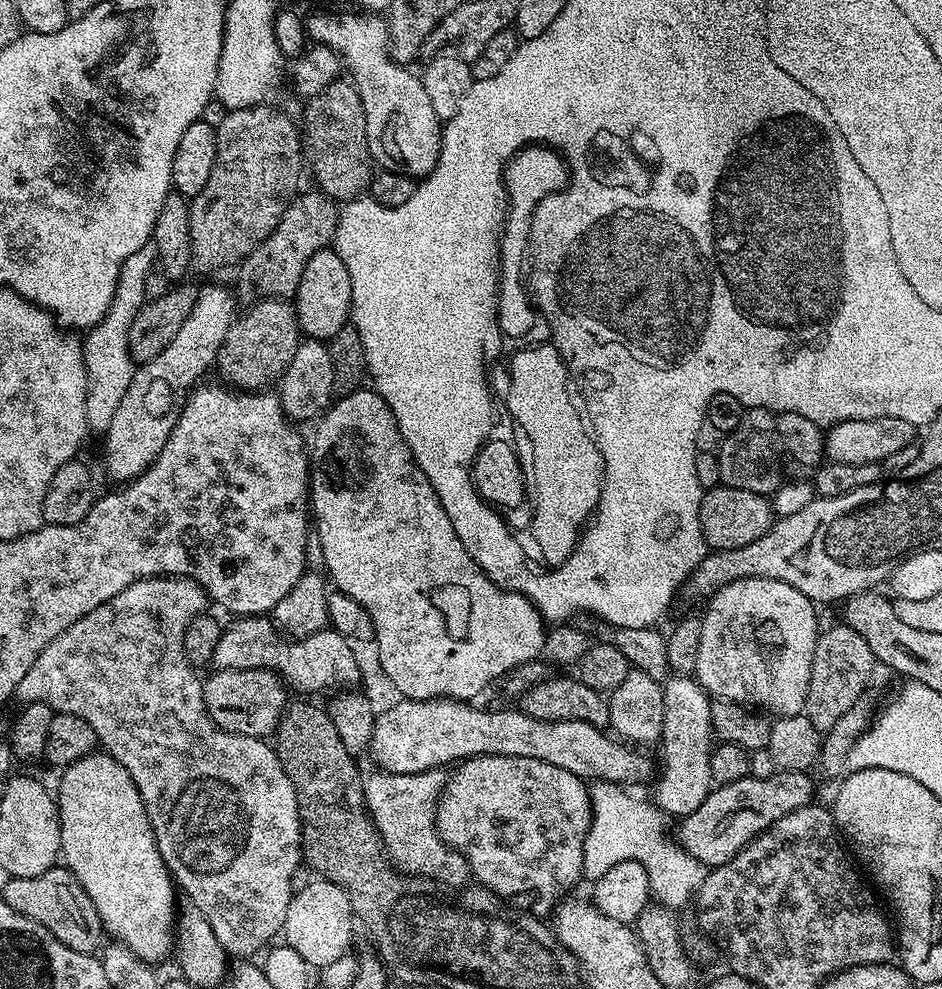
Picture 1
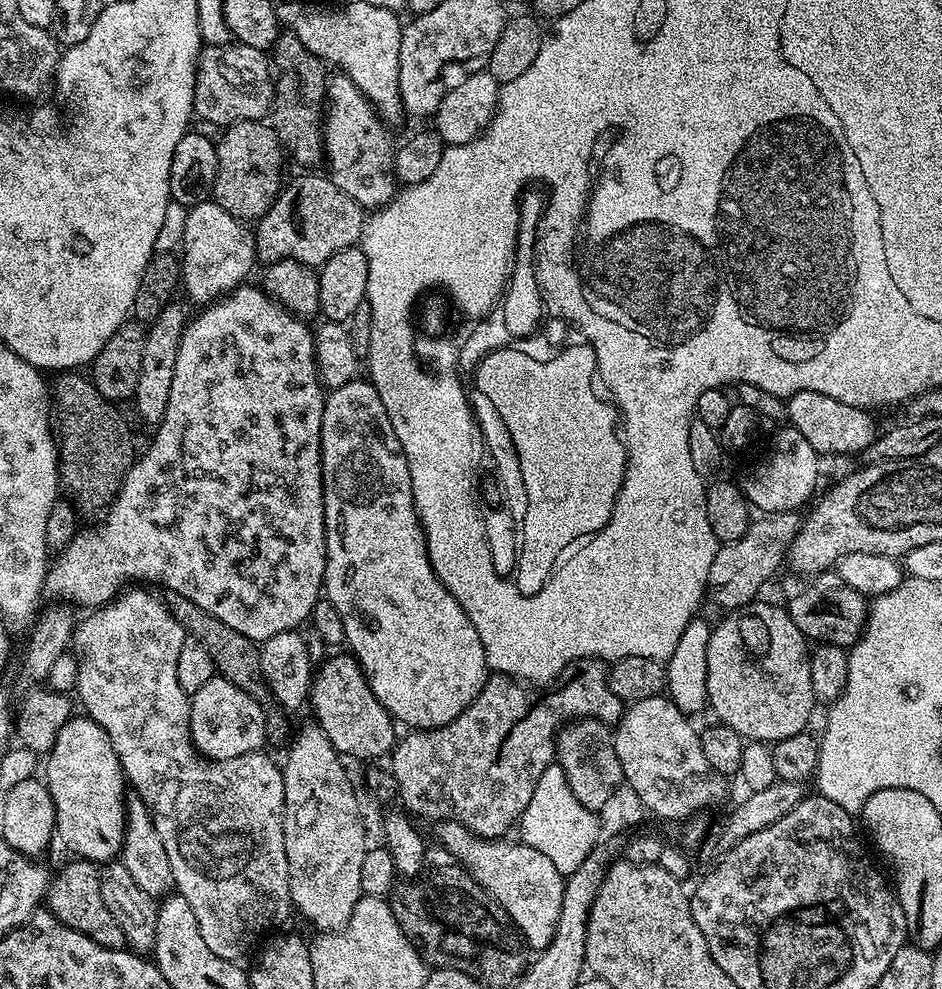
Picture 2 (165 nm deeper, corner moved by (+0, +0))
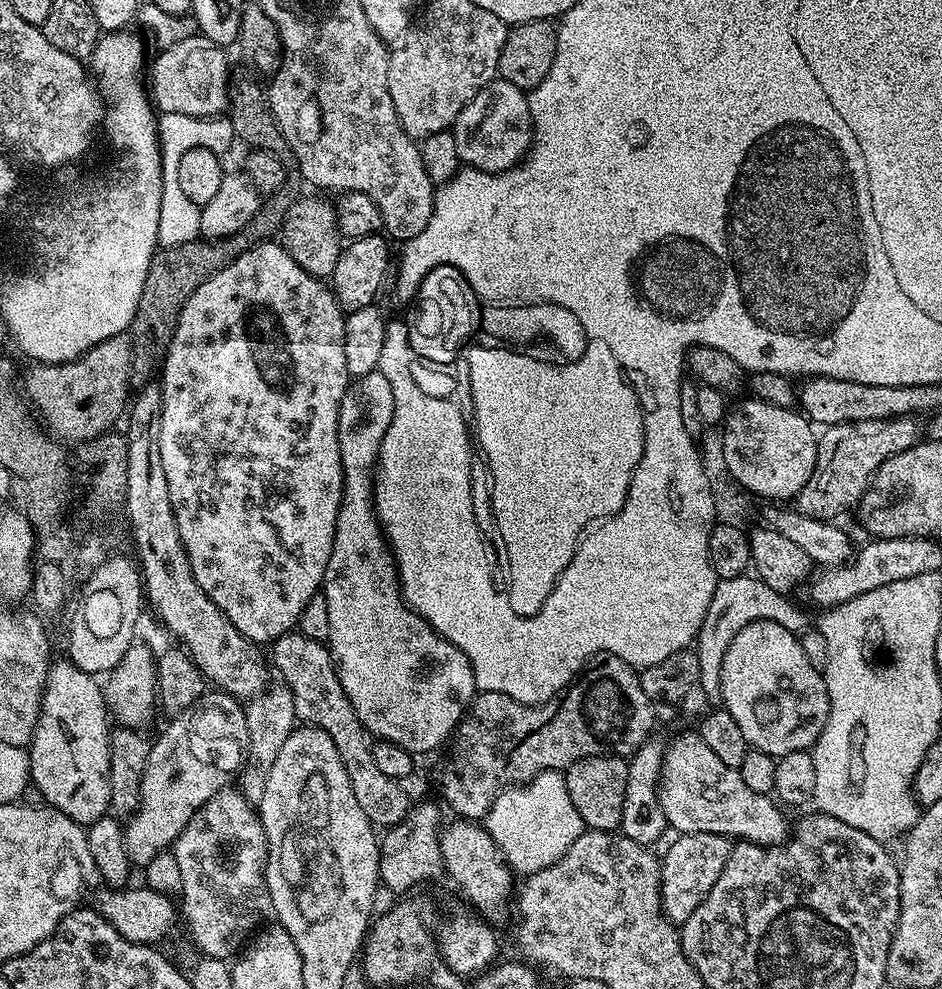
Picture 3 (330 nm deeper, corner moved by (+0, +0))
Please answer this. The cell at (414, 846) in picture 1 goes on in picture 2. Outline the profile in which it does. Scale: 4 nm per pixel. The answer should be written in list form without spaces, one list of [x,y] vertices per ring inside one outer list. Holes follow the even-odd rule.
[[[573,660],[551,686],[529,686],[511,676],[489,675],[478,698],[454,722],[441,728],[412,730],[407,733],[409,736],[397,739],[390,753],[390,771],[403,807],[416,818],[464,824],[482,839],[507,837],[526,806],[530,806],[542,770],[556,760],[556,735],[560,729],[574,720],[586,719],[615,726],[623,718],[626,705],[610,690],[608,670],[609,665],[603,660]]]

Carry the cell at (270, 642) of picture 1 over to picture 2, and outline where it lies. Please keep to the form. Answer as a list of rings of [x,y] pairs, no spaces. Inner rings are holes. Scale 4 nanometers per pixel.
[[[332,656],[321,668],[319,665],[315,669],[310,689],[310,708],[311,704],[311,715],[341,757],[376,760],[379,756],[387,757],[391,753],[398,739],[397,725],[382,702],[374,698],[374,690],[355,656]]]

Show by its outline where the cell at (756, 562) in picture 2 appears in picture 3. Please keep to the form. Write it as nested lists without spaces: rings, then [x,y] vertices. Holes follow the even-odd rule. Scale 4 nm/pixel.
[[[891,416],[862,422],[829,424],[819,433],[810,482],[794,498],[796,511],[815,520],[835,521],[847,508],[855,509],[872,475],[894,454],[921,443],[922,424],[916,416]]]

